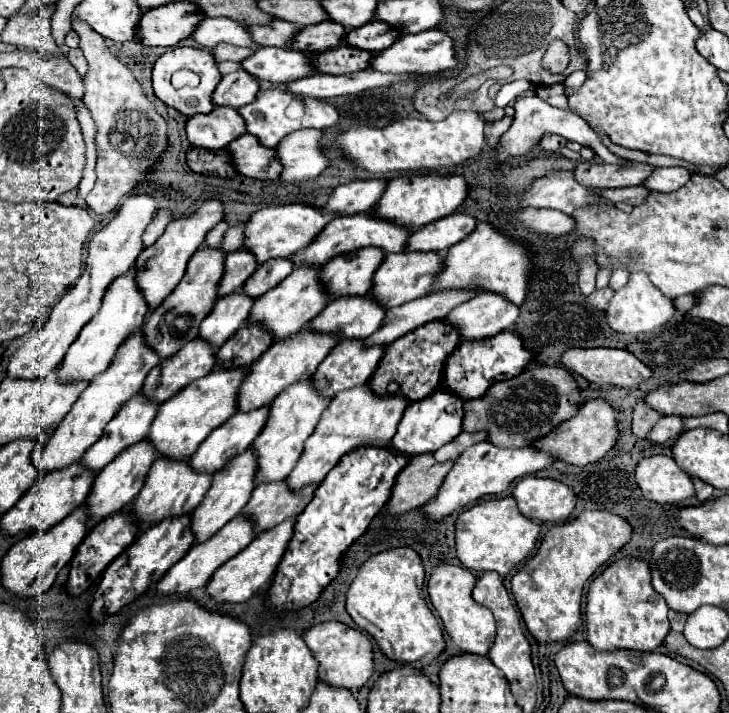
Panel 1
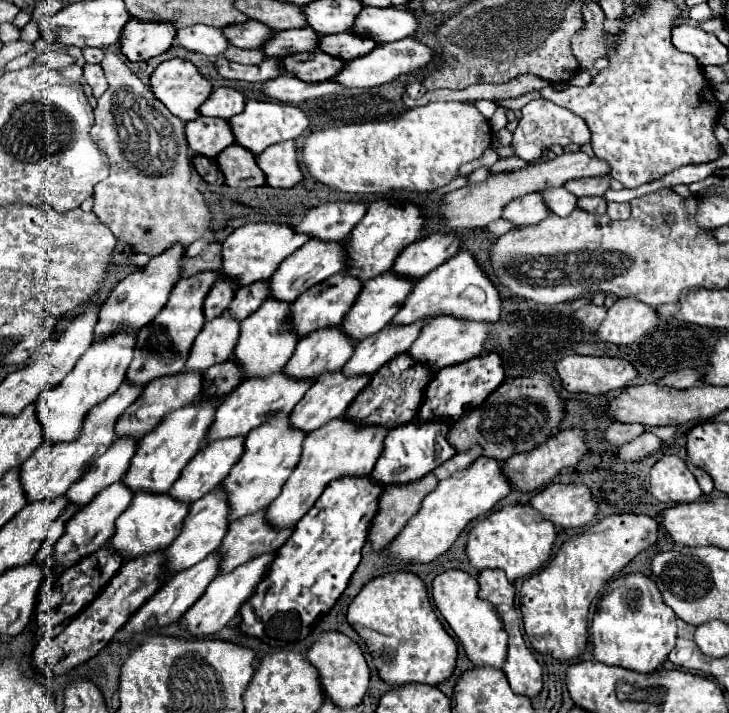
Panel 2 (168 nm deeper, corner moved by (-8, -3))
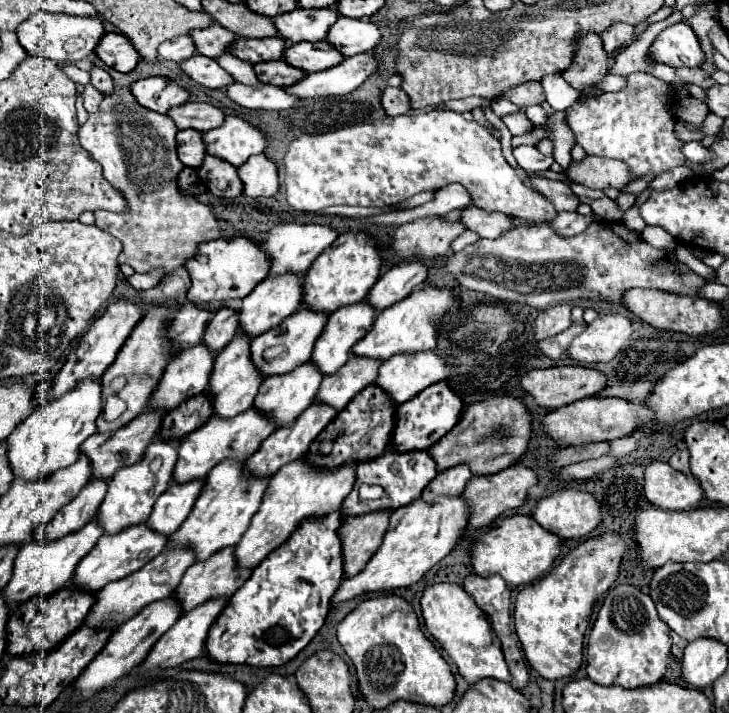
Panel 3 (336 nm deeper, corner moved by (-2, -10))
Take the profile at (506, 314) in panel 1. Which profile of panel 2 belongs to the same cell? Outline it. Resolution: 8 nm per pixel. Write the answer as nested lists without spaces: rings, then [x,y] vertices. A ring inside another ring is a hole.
[[[444,315],[444,317],[436,317],[432,323],[428,323],[420,337],[412,343],[412,347],[408,349],[408,353],[420,361],[420,363],[428,363],[430,367],[434,367],[434,371],[446,367],[446,365],[454,365],[454,363],[462,363],[468,357],[476,357],[482,353],[484,343],[490,339],[490,331],[492,331],[494,323],[492,321],[470,321],[470,319],[456,319],[452,315]]]

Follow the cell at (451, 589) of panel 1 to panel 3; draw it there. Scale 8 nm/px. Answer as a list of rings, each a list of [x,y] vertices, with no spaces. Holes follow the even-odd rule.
[[[432,584],[422,594],[422,616],[426,630],[438,640],[438,644],[446,650],[452,662],[458,666],[460,676],[470,684],[476,684],[482,678],[496,678],[504,682],[512,682],[512,674],[504,662],[500,640],[494,638],[490,622],[486,614],[476,606],[474,598],[458,586],[458,584]]]

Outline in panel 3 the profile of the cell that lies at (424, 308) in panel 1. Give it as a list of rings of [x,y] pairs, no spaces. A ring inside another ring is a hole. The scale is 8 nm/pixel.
[[[350,358],[336,374],[322,378],[314,402],[328,404],[338,412],[344,410],[360,390],[374,384],[378,366],[380,362],[360,362],[360,358]]]

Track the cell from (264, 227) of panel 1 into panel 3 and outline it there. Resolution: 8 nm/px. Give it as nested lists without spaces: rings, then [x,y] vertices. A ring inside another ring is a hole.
[[[242,236],[232,240],[218,238],[212,242],[202,242],[196,248],[196,254],[184,262],[184,268],[190,274],[192,286],[186,292],[188,302],[212,302],[212,300],[234,300],[248,296],[258,282],[266,278],[266,258],[258,254],[258,244]]]

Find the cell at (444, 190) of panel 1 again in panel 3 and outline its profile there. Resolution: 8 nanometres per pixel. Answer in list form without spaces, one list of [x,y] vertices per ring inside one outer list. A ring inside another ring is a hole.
[[[348,232],[338,236],[330,248],[326,248],[316,262],[308,268],[302,282],[302,302],[308,310],[332,314],[342,306],[362,302],[368,290],[376,284],[380,272],[380,250],[362,232]]]

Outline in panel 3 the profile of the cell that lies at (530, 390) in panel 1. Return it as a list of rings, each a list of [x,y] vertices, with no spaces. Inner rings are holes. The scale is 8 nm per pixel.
[[[496,396],[480,400],[466,406],[458,424],[434,446],[430,446],[428,454],[436,462],[436,472],[448,470],[458,464],[468,464],[474,476],[496,474],[512,466],[526,452],[530,440],[530,422],[530,412],[518,398]]]

